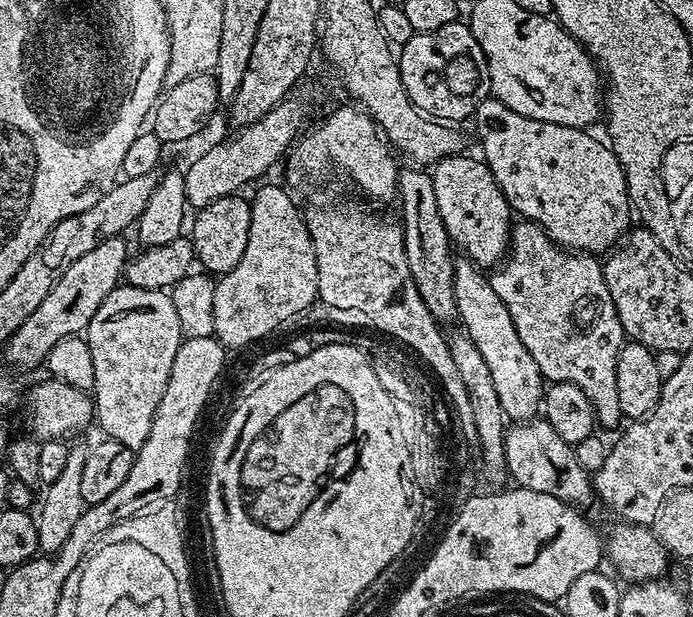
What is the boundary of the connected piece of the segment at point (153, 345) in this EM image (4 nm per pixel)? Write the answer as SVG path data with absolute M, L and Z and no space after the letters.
M127 282L121 283L110 294L106 302L98 306L94 318L90 318L86 329L86 339L90 346L90 358L94 358L94 420L105 437L133 450L142 446L150 435L150 422L154 422L154 410L162 402L166 382L170 382L170 366L174 366L174 354L182 339L178 326L178 313L174 310L171 295L164 290L142 290Z

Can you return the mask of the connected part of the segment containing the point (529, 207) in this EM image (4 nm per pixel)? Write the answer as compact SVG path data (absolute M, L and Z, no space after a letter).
M495 98L483 100L477 106L475 120L476 136L484 147L482 159L494 174L508 207L517 217L539 224L540 229L557 246L580 254L611 253L624 239L630 228L628 183L622 170L622 162L618 162L614 150L603 139L600 141L598 137L591 136L591 131L582 128L526 118Z

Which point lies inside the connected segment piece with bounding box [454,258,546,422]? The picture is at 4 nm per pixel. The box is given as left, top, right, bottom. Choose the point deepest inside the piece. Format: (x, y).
(520, 386)

